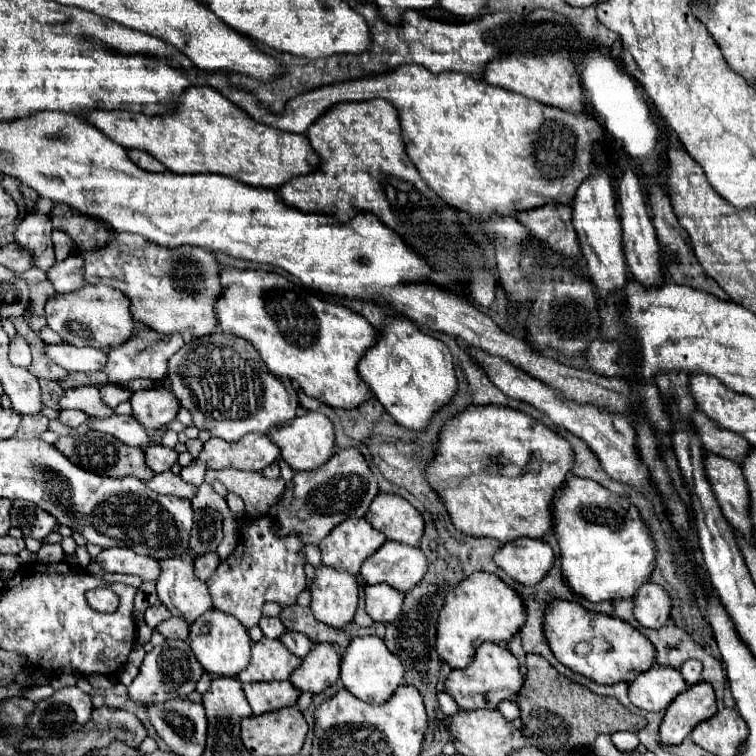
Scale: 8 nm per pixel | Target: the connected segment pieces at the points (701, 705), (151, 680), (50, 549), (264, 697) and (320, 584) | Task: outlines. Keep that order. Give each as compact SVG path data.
M698 682L686 692L678 694L672 706L666 710L660 726L660 740L664 744L680 744L694 730L694 726L716 712L714 688L708 682Z
M166 640L164 644L154 646L146 654L146 658L144 658L144 662L140 666L140 674L128 686L128 694L130 694L132 700L136 700L140 704L148 702L150 698L154 702L170 700L170 698L184 698L196 688L196 682L200 680L202 672L204 670L198 664L198 660L194 658L188 642L184 642L184 640Z
M42 544L42 548L38 550L38 560L44 562L44 564L50 564L50 562L60 562L64 558L64 550L60 544Z
M290 682L244 684L244 692L254 714L272 712L284 706L294 706L300 698L300 690L294 690L294 684Z
M322 566L316 570L310 592L310 608L316 620L336 628L342 628L354 620L358 610L358 582L354 574Z

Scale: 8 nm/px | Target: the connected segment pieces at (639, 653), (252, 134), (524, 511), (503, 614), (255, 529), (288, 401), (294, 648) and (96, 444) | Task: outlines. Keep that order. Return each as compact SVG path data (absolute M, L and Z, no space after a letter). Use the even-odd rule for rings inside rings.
M556 600L544 616L544 634L554 656L596 684L632 682L638 674L654 666L654 644L628 622L582 608L576 602Z
M210 86L188 88L174 114L144 116L128 110L98 110L86 114L86 120L116 144L144 150L160 160L170 172L178 174L212 172L236 178L248 186L276 190L290 182L290 178L310 174L320 166L320 158L306 134L284 132L254 122L242 108L234 106Z
M470 406L444 424L438 440L438 454L426 466L426 478L450 512L456 530L468 536L494 538L502 544L508 542L494 554L494 562L520 584L536 586L552 568L554 550L546 542L532 538L542 538L548 530L552 530L554 518L550 506L556 490L566 484L572 464L572 446L560 434L528 414L506 406ZM534 460L542 460L542 470L534 466Z
M474 572L464 578L446 598L438 618L438 656L450 668L464 668L472 662L476 650L484 642L506 644L520 632L526 622L526 608L516 590L504 584L498 576Z
M270 516L250 518L240 530L236 548L208 578L214 608L238 618L244 628L252 628L258 624L266 602L278 602L280 606L296 604L298 594L306 588L306 558L302 556L302 550L304 546L298 542L298 534L288 534L286 538L274 534L274 522L270 522Z
M214 332L200 340L192 340L184 344L182 350L178 350L168 362L168 380L172 382L172 392L178 396L180 404L186 410L190 410L194 418L194 426L198 430L210 430L212 436L224 438L226 442L236 442L250 432L266 434L270 428L294 420L296 410L300 406L292 382L270 374L258 350L254 350L250 342L226 332Z
M286 630L286 634L282 634L280 642L282 642L292 654L296 654L296 656L300 656L300 658L304 658L304 656L310 652L310 648L312 648L312 642L310 642L304 634L298 634L298 632L294 632L294 630Z
M90 430L84 436L62 436L56 444L54 444L66 458L70 458L74 464L82 466L84 470L90 470L94 474L102 474L102 476L112 476L112 478L120 478L120 476L136 476L140 480L150 480L154 476L154 472L146 466L144 460L144 450L142 448L132 448L122 444L120 440L116 440L114 436L106 436L102 432Z

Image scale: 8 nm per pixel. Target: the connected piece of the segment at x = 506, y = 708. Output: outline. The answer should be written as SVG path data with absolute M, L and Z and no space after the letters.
M506 700L498 706L498 710L502 712L502 716L506 716L510 722L516 720L520 716L520 710L518 710L518 704L514 704L514 700Z

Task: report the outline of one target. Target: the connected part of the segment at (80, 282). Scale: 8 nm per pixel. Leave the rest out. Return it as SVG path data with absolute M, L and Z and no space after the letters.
M72 254L62 262L56 262L50 272L48 272L48 280L54 284L56 292L72 292L84 286L84 278L82 278L82 258L80 254Z

